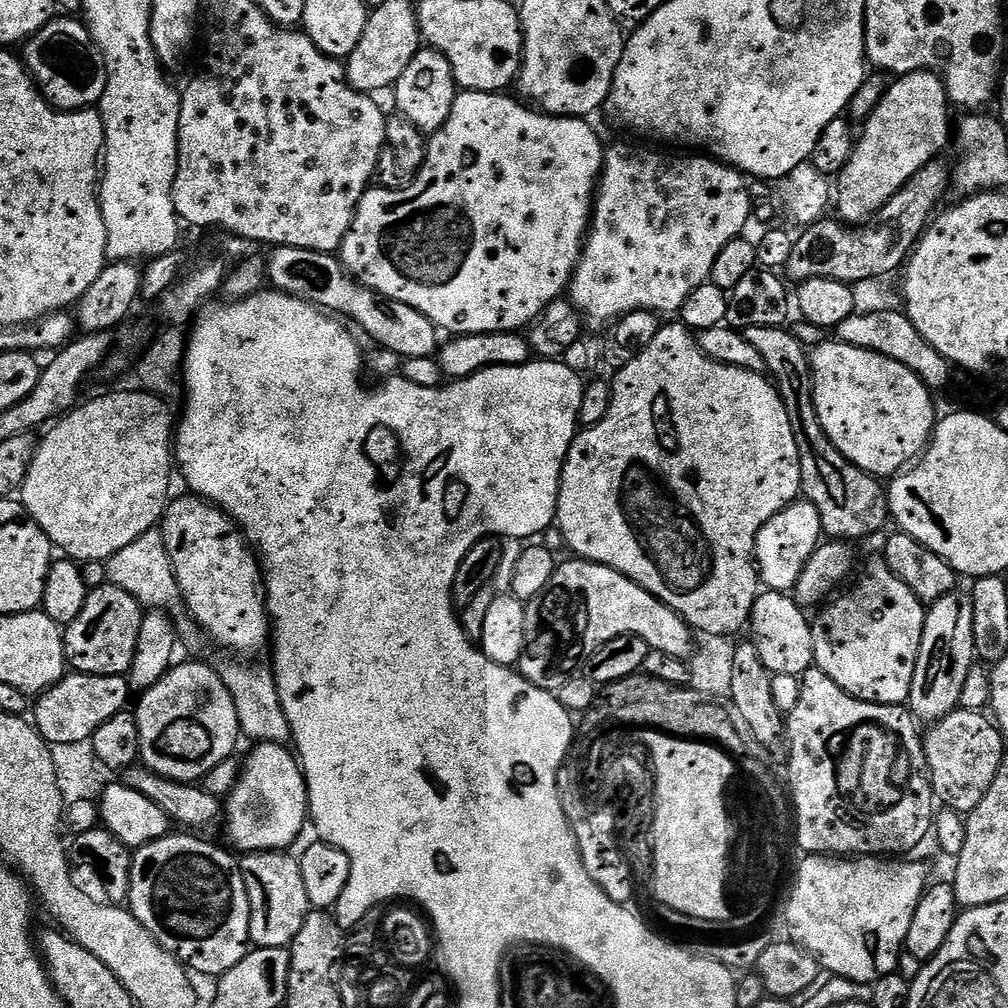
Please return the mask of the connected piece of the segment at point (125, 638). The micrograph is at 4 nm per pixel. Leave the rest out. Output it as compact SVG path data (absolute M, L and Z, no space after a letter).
M105 582L91 589L82 614L63 629L67 667L88 676L124 676L134 662L134 650L138 650L138 630L142 630L144 613L142 605L118 586Z

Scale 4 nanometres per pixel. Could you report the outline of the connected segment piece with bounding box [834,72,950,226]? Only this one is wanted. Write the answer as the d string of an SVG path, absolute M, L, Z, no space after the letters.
M907 72L904 76L893 79L893 84L889 83L884 90L884 96L878 102L878 106L868 115L868 119L863 121L861 130L855 137L852 146L852 157L848 159L848 164L842 171L838 173L834 180L834 208L836 206L839 219L849 226L860 226L872 219L878 210L882 210L882 206L886 206L886 202L890 202L890 198L894 198L894 194L898 194L898 190L902 190L902 186L906 186L906 182L910 182L914 178L914 174L918 174L918 170L922 170L922 166L926 166L931 160L937 159L941 155L940 152L944 148L944 143L950 140L950 124L948 128L948 108L950 109L950 101L948 99L948 90L944 86L944 81L936 75L935 72Z

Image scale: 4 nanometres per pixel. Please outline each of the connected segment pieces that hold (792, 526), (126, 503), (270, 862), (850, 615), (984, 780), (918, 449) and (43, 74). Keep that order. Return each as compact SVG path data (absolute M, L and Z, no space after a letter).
M797 498L778 514L774 514L758 530L756 539L756 571L765 589L791 593L817 547L822 543L820 515L810 501Z
M145 390L137 391L112 392L109 396L100 396L97 400L86 401L85 404L83 401L79 406L73 408L71 412L61 415L43 433L43 435L45 434L44 441L41 439L37 443L36 453L30 462L30 470L26 474L24 483L18 489L18 496L24 505L24 509L32 515L32 519L48 535L53 545L59 551L61 548L64 551L61 553L73 561L99 560L106 562L111 556L118 554L118 550L126 550L126 546L130 546L130 542L142 538L142 534L153 531L164 519L164 510L170 503L168 491L172 488L172 472L174 476L174 416L172 420L172 412L164 405L167 403L161 397L152 395Z
M249 852L239 857L246 894L250 898L249 941L258 948L288 948L302 930L310 905L306 898L306 882L302 882L300 861L283 852Z
M883 559L872 560L860 573L856 581L837 600L829 599L811 621L812 649L815 667L832 679L838 687L854 698L871 704L903 705L910 694L910 682L914 678L914 666L918 650L922 646L922 630L926 615L925 605L912 593L900 578L889 570Z
M961 706L946 718L935 721L929 727L932 729L922 736L932 795L953 814L973 812L978 802L986 798L986 790L990 790L990 782L994 782L998 766L1002 766L1002 758L1006 754L1005 733L985 716L972 708Z
M839 342L820 344L810 352L812 405L828 441L854 466L877 478L895 477L923 453L936 427L938 411L932 405L933 393L912 371L882 354Z
M53 18L49 24L42 26L38 34L34 34L22 48L22 59L25 68L31 73L32 79L36 81L45 100L57 110L88 110L99 105L102 94L106 90L108 71L104 65L104 59L100 48L94 42L91 32L88 31L87 23L76 18L64 18L60 20Z

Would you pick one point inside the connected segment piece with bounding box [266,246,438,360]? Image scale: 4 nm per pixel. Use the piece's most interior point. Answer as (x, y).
(318, 277)

